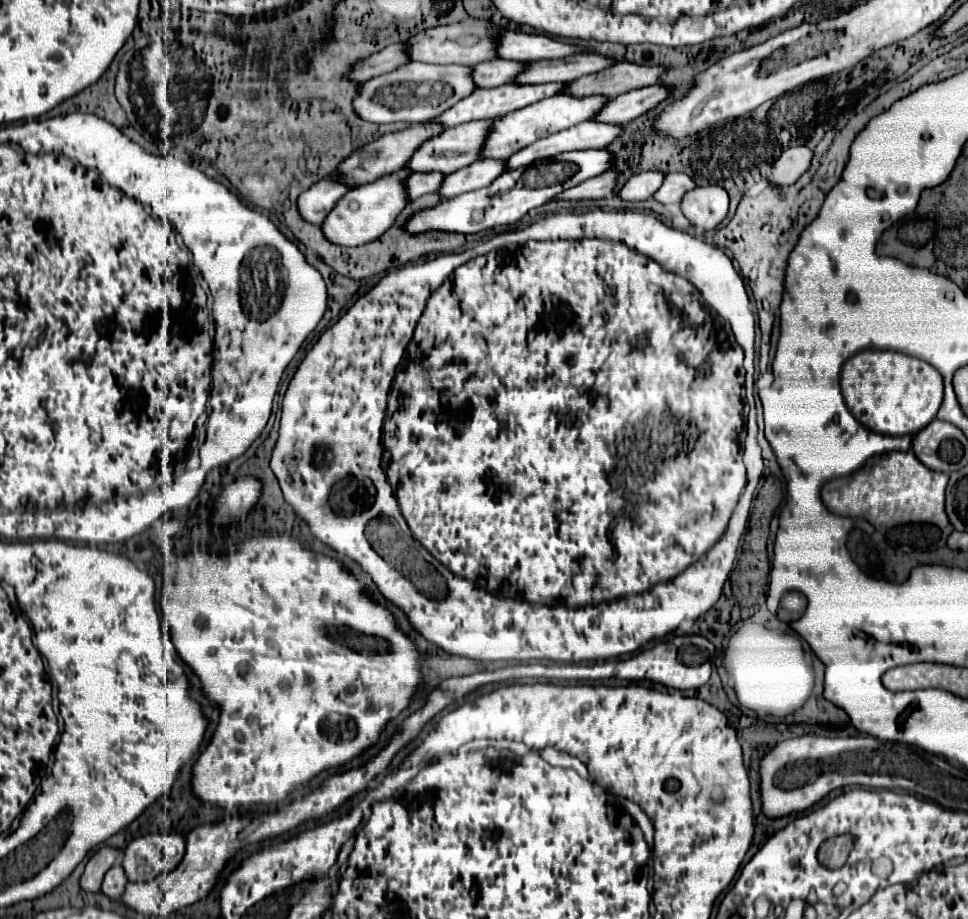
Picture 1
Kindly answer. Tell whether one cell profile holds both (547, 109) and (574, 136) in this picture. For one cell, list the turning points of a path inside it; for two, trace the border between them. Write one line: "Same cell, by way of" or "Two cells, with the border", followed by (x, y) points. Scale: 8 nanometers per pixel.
Two cells, with the border (515, 154), (540, 138), (547, 138), (556, 132), (560, 132), (560, 130), (567, 130), (570, 126), (592, 120)

